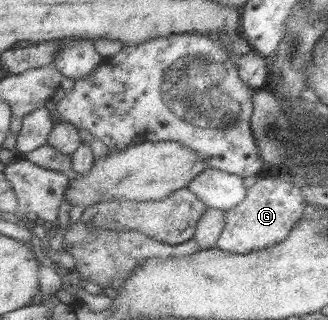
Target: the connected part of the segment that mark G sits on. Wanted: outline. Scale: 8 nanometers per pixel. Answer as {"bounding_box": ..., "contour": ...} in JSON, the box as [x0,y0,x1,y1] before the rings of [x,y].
{"bounding_box":[215,176,306,254],"contour":[[[288,176],[261,177],[246,190],[245,198],[236,206],[224,211],[224,227],[215,247],[232,254],[246,254],[251,250],[262,250],[282,242],[290,229],[301,218],[306,207],[300,183]]]}

